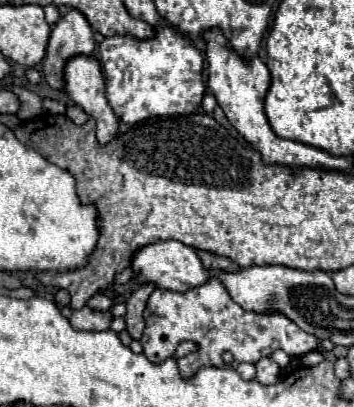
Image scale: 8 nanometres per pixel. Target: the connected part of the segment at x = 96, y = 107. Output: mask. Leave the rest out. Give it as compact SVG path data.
M90 55L70 57L64 65L64 91L76 105L80 105L90 117L96 119L96 137L102 145L108 143L114 135L118 135L118 119L106 99L106 85L104 85L104 77L102 77L98 59L90 57Z

